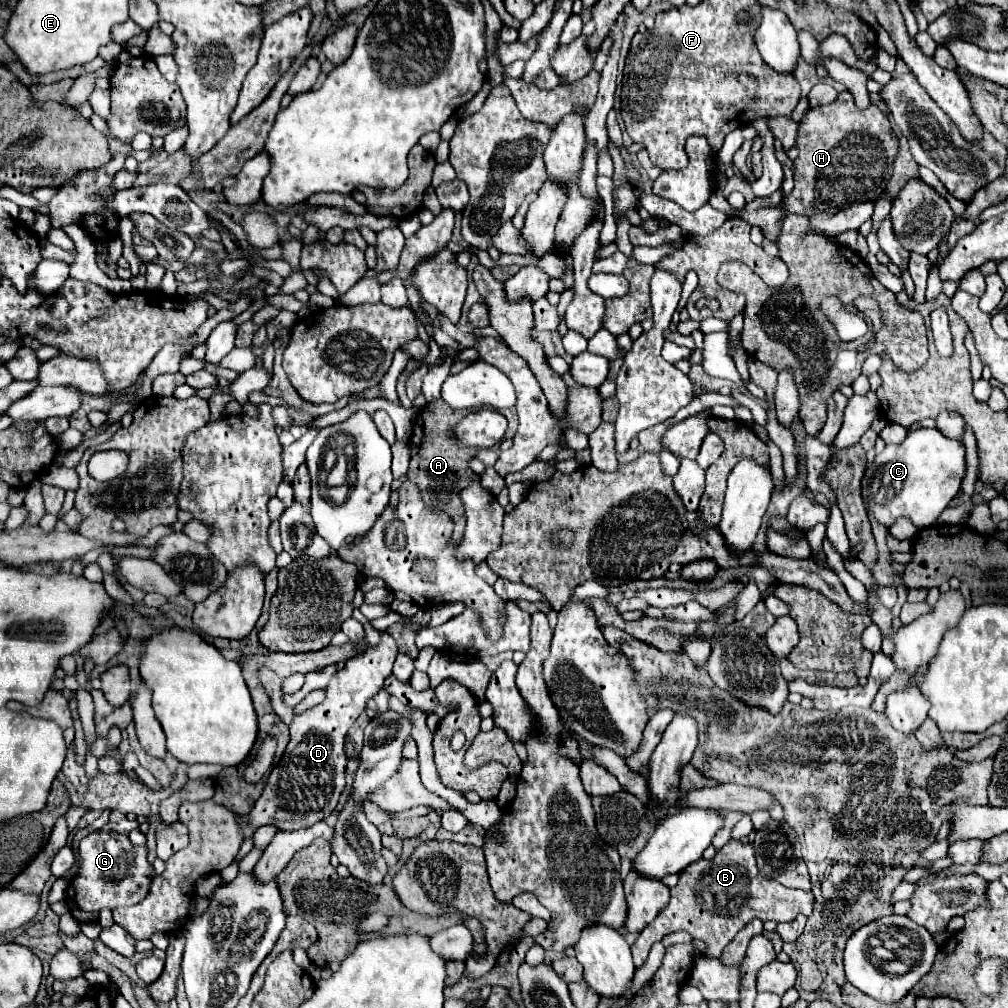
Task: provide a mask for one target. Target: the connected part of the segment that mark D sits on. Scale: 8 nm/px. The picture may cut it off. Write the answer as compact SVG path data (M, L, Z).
M382 632L382 640L376 648L368 648L364 654L346 662L346 668L324 688L326 698L318 706L296 716L290 724L290 742L272 768L262 796L248 814L248 826L274 826L278 830L300 830L326 820L334 810L346 786L344 738L356 718L364 712L366 702L384 686L384 680L392 674L396 658L396 642L390 634Z

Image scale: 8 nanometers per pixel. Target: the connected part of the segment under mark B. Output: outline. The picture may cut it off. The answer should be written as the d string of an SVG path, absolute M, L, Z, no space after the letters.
M730 840L712 860L702 858L700 862L688 864L678 878L678 884L670 888L670 904L650 922L632 944L632 956L636 968L640 968L654 942L660 942L666 934L676 930L684 930L692 934L696 940L706 944L706 956L718 958L728 942L752 920L758 918L762 922L790 922L798 914L810 916L814 910L814 894L806 890L792 890L782 886L776 880L764 880L756 868L754 848L750 844L742 844L738 840Z

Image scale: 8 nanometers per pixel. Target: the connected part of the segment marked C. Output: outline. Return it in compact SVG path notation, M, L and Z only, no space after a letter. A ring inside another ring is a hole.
M936 428L910 430L902 444L888 444L884 452L878 454L876 460L870 464L862 480L862 498L864 502L870 504L870 510L874 512L876 520L886 526L890 526L896 518L906 516L918 528L930 528L936 522L936 518L948 508L952 498L956 498L956 494L960 492L964 474L966 474L966 448L960 440L946 438Z

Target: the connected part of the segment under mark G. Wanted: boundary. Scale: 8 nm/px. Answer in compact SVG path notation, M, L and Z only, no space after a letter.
M92 832L80 842L80 870L70 880L66 890L66 904L70 908L70 914L78 922L96 922L98 912L102 908L118 908L118 906L134 906L148 894L150 880L156 876L152 864L146 860L148 848L146 846L134 846L126 834L122 834L122 846L118 840L118 834L106 834L106 832Z

